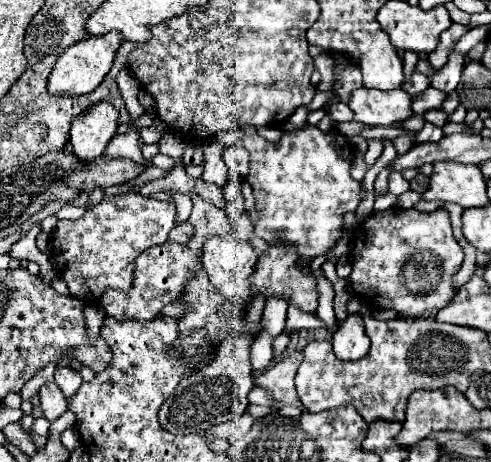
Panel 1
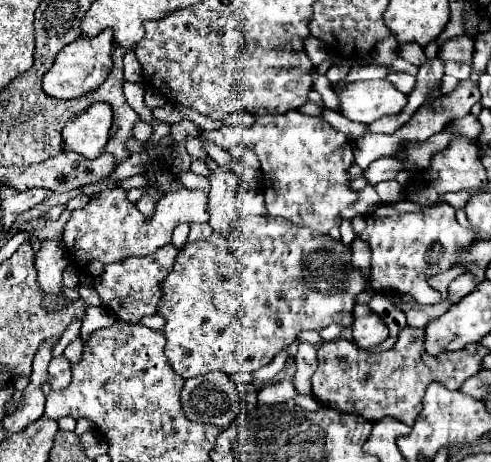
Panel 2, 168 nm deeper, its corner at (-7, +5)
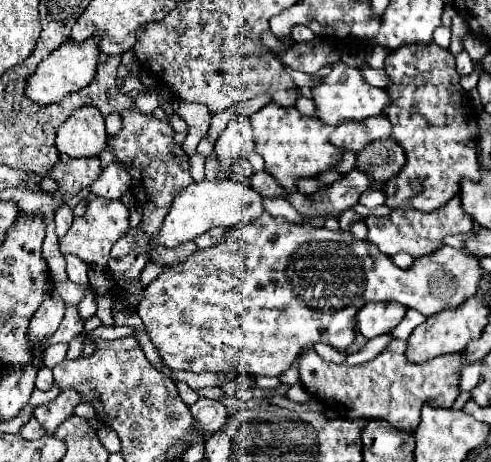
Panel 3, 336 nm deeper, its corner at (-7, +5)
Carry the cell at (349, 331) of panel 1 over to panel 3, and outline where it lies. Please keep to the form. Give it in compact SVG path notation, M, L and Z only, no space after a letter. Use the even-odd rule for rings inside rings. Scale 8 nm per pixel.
M367 303L357 315L357 327L365 339L389 333L401 323L407 307L399 303Z

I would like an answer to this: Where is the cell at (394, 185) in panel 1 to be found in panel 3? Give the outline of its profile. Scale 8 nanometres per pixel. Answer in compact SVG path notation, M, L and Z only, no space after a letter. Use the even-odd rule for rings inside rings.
M381 187L371 189L371 191L365 191L365 193L359 197L359 203L365 205L365 207L369 207L369 209L373 209L373 207L377 207L377 205L383 205L383 191L381 191Z

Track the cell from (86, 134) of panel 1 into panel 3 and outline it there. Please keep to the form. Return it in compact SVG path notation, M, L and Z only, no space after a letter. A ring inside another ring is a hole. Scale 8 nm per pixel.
M79 107L59 127L55 147L67 157L97 157L107 147L103 115L97 107Z

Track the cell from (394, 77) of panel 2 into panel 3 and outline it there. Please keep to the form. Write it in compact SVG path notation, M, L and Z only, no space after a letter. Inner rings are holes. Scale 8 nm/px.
M363 67L363 69L359 69L359 71L361 71L365 83L369 83L369 85L373 85L373 87L381 87L381 89L387 85L387 73L385 73L383 69Z

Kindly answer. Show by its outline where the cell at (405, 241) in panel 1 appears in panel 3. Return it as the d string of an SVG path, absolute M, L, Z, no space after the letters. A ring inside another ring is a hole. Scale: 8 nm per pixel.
M455 195L453 199L449 199L443 209L435 211L435 213L427 213L423 215L423 211L391 211L385 217L367 217L365 219L367 227L369 227L369 235L367 241L375 243L379 247L379 251L393 255L397 251L405 251L409 255L413 255L415 259L429 255L431 251L437 251L443 243L443 237L447 235L457 235L457 233L469 233L473 229L473 219L463 211L461 207L461 199L459 195Z

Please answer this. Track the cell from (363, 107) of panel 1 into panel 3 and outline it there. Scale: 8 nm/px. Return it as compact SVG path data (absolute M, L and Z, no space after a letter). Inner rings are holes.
M341 61L335 63L331 73L327 77L323 77L321 83L317 87L313 87L311 91L313 91L315 115L317 115L317 119L321 119L327 125L339 125L345 121L363 121L367 117L381 115L383 107L387 107L387 103L391 101L383 89L363 83L359 69L351 69L351 67L343 65Z

